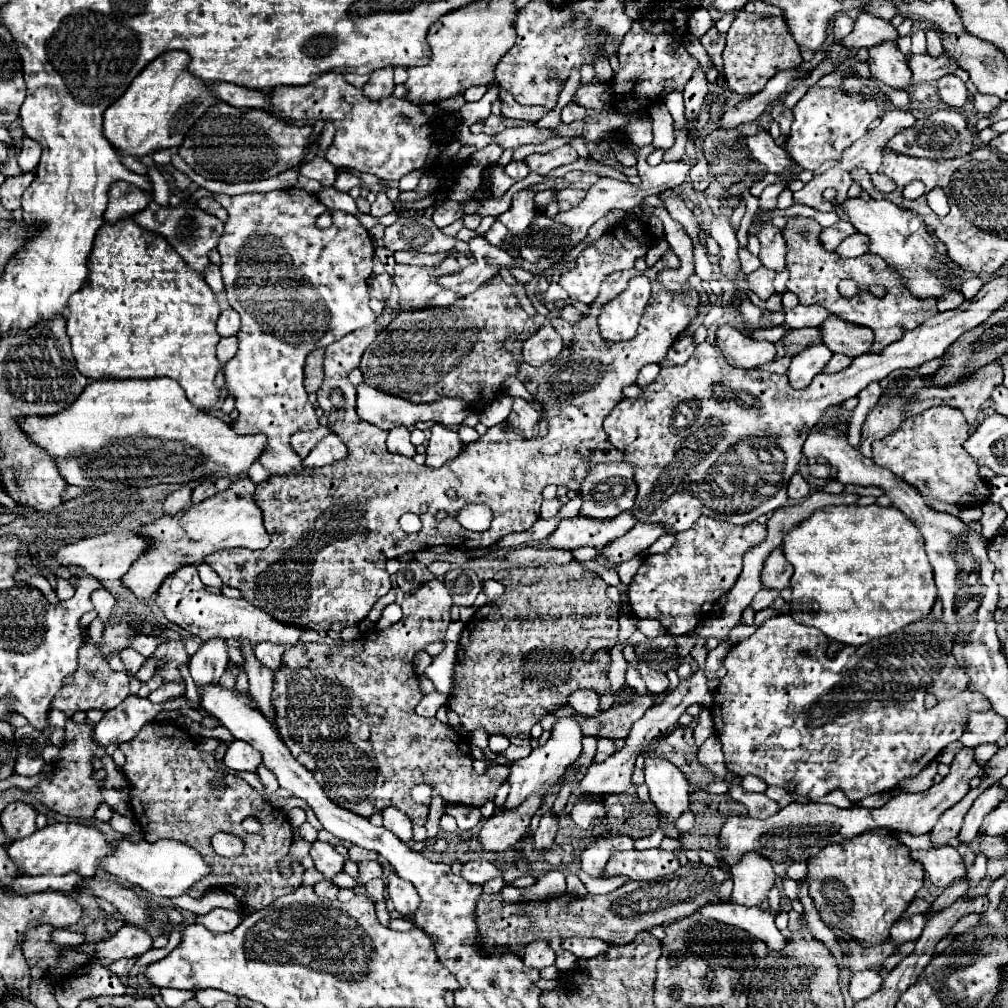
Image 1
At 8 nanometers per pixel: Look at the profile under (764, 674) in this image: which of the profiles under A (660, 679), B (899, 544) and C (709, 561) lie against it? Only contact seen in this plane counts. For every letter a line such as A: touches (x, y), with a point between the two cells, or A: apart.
A: apart
B: touches (884, 636)
C: apart

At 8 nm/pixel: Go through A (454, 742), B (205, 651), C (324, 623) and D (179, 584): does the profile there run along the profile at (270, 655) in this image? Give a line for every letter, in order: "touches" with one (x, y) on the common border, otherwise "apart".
A: touches (281, 661)
B: apart
C: apart
D: touches (271, 642)

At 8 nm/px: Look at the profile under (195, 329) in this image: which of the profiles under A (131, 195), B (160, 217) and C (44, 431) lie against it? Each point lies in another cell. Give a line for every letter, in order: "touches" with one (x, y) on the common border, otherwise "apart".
A: touches (118, 220)
B: touches (167, 244)
C: touches (153, 377)

